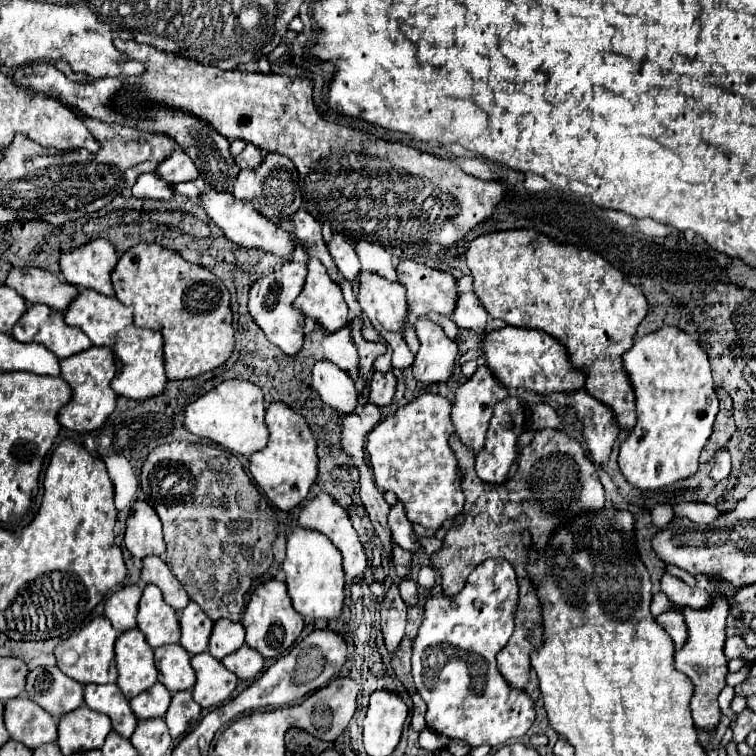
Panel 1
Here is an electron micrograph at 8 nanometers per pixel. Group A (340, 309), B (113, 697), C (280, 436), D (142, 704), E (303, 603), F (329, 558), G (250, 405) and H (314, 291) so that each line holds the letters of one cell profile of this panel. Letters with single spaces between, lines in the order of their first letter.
A H
B
C
D
E F
G

